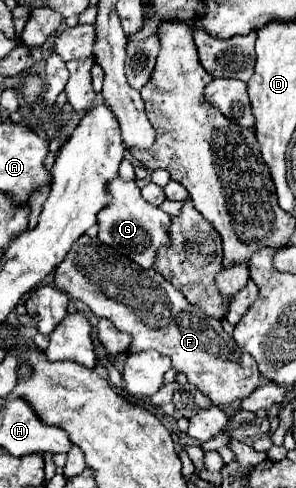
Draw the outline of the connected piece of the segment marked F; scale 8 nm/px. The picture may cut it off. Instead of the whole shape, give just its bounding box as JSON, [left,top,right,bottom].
[54,235,260,409]

